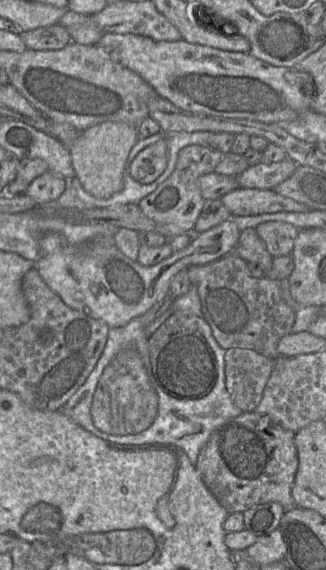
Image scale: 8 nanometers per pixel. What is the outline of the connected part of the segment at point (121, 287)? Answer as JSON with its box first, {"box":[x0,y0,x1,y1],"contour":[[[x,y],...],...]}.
{"box":[34,217,240,328],"contour":[[[231,217],[194,235],[185,249],[174,252],[154,266],[143,266],[126,257],[115,244],[69,246],[60,235],[47,233],[40,239],[41,257],[34,268],[68,307],[81,311],[90,318],[101,320],[110,328],[123,327],[169,294],[171,281],[178,273],[232,253],[238,243],[240,230],[234,217]]]}

